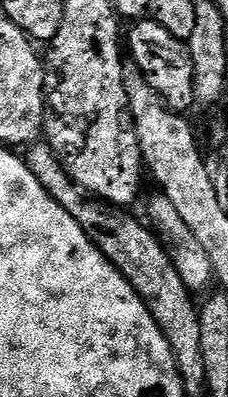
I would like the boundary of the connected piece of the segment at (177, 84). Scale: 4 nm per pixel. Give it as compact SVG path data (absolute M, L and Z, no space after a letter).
M151 18L134 23L127 34L127 50L131 52L132 63L140 69L146 82L155 89L166 107L173 111L185 112L194 105L192 80L192 59L184 41L175 39Z

